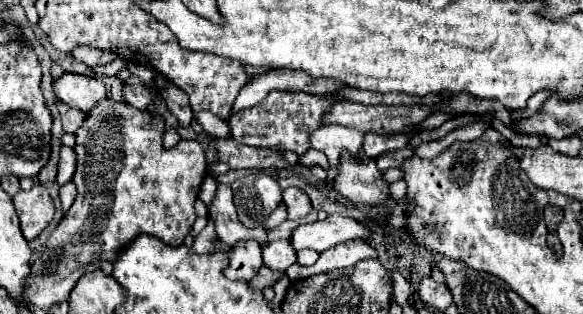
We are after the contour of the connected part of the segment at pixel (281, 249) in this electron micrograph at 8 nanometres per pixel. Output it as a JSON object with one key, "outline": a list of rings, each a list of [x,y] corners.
{"outline":[[[277,240],[269,242],[269,246],[267,244],[263,246],[263,262],[273,272],[283,272],[297,262],[297,254],[293,246],[289,246],[289,240]]]}

